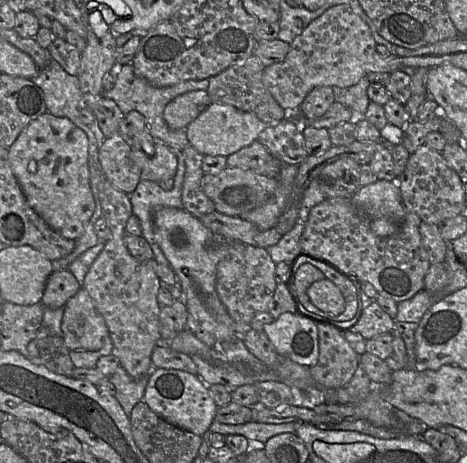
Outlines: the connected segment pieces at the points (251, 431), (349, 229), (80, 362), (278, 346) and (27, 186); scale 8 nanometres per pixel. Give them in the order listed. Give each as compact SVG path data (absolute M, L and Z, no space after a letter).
M213 421L209 430L224 435L240 434L251 441L267 442L271 437L281 433L295 433L297 423L269 424L251 421L244 424L224 424Z
M328 198L312 208L305 223L300 246L306 255L315 259L330 261L354 279L371 283L380 295L399 303L424 290L424 279L431 266L420 234L421 223L422 219L419 215L413 211L407 211L395 234L389 237L380 237L374 234L369 218L353 205L350 198Z
M81 287L63 307L61 330L70 358L77 368L95 368L99 358L112 355L113 343L108 328L92 299Z
M283 313L263 330L281 358L312 367L319 357L317 322L299 313Z
M45 112L23 129L8 148L8 158L29 206L61 236L79 239L95 210L86 133L68 118Z

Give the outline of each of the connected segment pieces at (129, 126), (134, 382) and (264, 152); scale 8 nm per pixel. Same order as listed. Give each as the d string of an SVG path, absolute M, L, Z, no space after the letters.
M138 111L125 115L119 132L132 149L140 149L149 156L155 153L156 142L149 132L145 117Z
M119 367L116 372L107 377L114 385L115 395L124 412L129 416L133 407L143 400L150 373L141 378L131 377L124 368Z
M254 141L252 144L243 147L237 152L229 155L227 157L227 165L229 167L236 167L245 170L253 170L259 174L266 175L269 177L278 177L283 165L292 165L292 164L283 164L269 152L269 150L263 145L263 143L259 141Z

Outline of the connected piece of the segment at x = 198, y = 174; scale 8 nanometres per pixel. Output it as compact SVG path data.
M189 144L184 150L184 157L185 176L181 196L183 208L197 218L217 211L202 187L204 155Z

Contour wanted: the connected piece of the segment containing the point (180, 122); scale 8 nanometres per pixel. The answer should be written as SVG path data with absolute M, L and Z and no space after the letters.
M206 90L189 91L167 104L163 118L173 130L186 129L211 103Z

